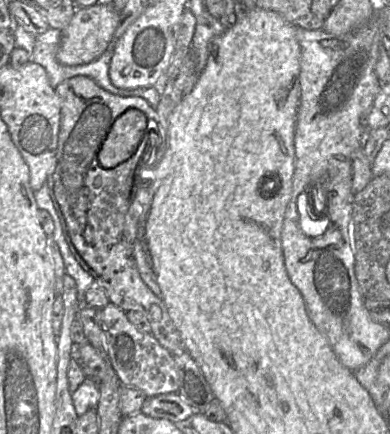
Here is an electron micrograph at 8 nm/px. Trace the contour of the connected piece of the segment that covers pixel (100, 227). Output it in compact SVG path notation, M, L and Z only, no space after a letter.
M87 76L71 77L56 87L61 102L60 130L58 135L57 159L58 164L51 175L53 191L51 198L59 217L62 213L67 225L64 233L69 248L79 264L105 289L111 303L117 305L123 311L140 311L144 313L151 325L151 334L158 342L173 355L186 352L186 347L176 329L167 307L161 298L145 284L137 268L134 255L134 244L131 244L126 236L126 215L131 200L134 204L133 190L140 170L148 161L146 146L154 146L155 136L160 136L158 129L153 132L146 128L136 152L126 161L113 168L104 168L99 162L99 154L102 144L112 128L115 120L130 108L142 111L148 120L157 117L156 109L144 98L139 96L119 96L101 88L93 79Z

